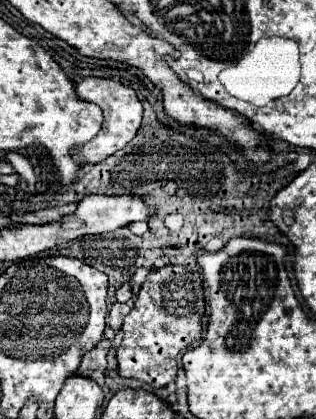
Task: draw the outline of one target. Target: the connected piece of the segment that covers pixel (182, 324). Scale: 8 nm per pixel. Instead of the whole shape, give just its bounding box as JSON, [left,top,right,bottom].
[116,265,206,387]

